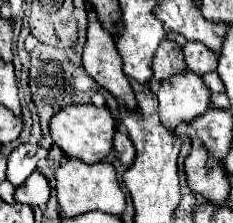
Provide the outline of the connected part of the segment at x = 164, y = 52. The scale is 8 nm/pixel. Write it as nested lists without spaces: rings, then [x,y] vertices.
[[[164,38],[152,60],[154,78],[160,82],[160,80],[170,78],[172,74],[178,74],[184,70],[186,70],[186,64],[182,60],[182,48],[174,40]]]

